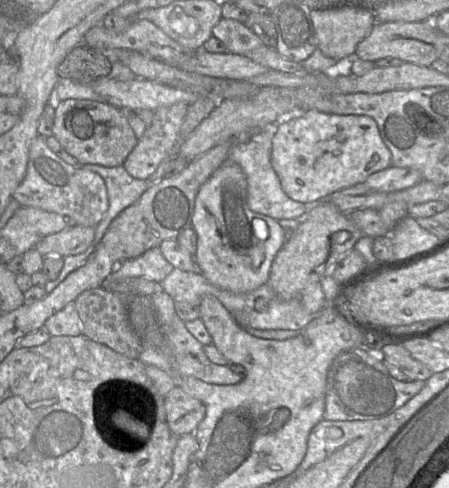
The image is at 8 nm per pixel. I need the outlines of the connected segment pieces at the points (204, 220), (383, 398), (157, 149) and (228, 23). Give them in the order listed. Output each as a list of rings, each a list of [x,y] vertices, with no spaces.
[[[229,159],[199,188],[191,226],[197,234],[194,259],[200,273],[213,285],[238,294],[268,282],[272,263],[289,237],[277,220],[249,208],[245,174]]]
[[[352,348],[339,353],[327,377],[324,420],[357,421],[384,417],[403,406],[424,386],[425,381],[395,379],[366,348]]]
[[[183,102],[154,111],[152,124],[123,163],[133,178],[149,180],[160,164],[171,157],[189,105]]]
[[[223,17],[213,27],[212,35],[225,45],[228,52],[247,57],[249,52],[263,45],[244,23]]]

